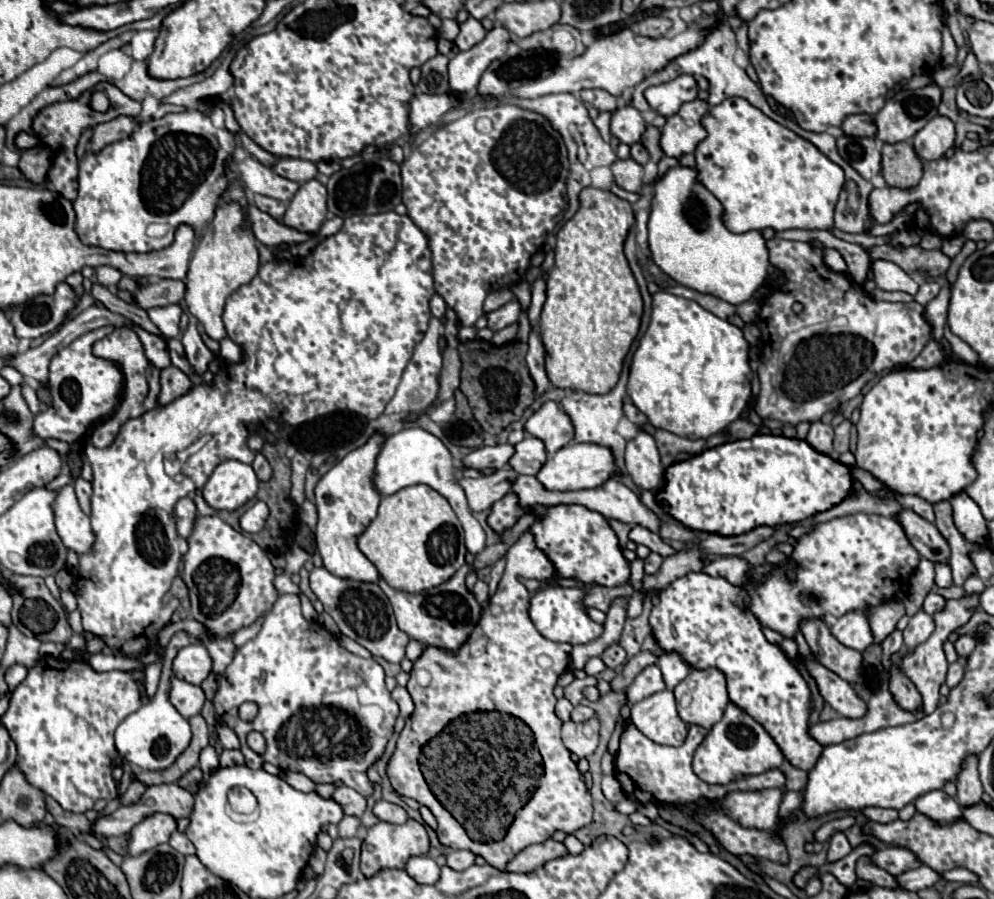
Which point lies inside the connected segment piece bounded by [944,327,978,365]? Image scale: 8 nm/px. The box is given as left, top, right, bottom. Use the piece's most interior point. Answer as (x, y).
(963, 350)

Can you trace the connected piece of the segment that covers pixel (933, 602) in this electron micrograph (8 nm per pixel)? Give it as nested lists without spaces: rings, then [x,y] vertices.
[[[928,593],[926,599],[924,599],[922,609],[924,609],[928,615],[934,615],[934,613],[940,611],[944,605],[946,605],[946,599],[944,599],[944,597],[940,597],[938,593]]]

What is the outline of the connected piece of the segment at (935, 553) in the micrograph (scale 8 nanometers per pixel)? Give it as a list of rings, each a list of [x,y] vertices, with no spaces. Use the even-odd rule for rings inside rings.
[[[902,509],[902,513],[898,513],[898,517],[894,517],[894,519],[902,525],[908,541],[914,545],[914,549],[920,553],[920,557],[926,557],[932,563],[950,559],[948,543],[940,535],[940,531],[936,529],[934,523],[922,519],[920,515],[916,515],[910,509]]]

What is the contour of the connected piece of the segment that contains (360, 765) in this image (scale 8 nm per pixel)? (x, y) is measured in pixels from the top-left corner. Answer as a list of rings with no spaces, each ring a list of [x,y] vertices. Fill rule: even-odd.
[[[280,595],[278,601],[274,603],[274,611],[270,611],[270,613],[266,615],[264,625],[262,625],[258,637],[250,639],[248,643],[244,643],[242,647],[238,647],[238,649],[234,651],[234,657],[232,657],[230,665],[226,667],[224,673],[218,675],[218,689],[216,689],[216,695],[214,695],[212,703],[214,703],[216,715],[222,715],[224,723],[238,735],[238,739],[240,739],[240,751],[244,753],[246,765],[248,765],[250,769],[260,769],[262,763],[268,761],[268,763],[276,765],[278,769],[290,769],[290,771],[306,773],[306,775],[308,775],[312,781],[316,781],[316,783],[332,783],[332,779],[334,779],[334,781],[342,781],[344,785],[356,789],[356,791],[358,791],[360,795],[364,795],[364,797],[372,795],[372,783],[368,781],[366,771],[368,771],[368,767],[370,767],[376,759],[382,757],[384,747],[386,747],[386,743],[388,743],[388,737],[390,737],[392,731],[394,731],[394,721],[396,721],[396,717],[398,717],[398,703],[390,697],[390,691],[388,691],[386,685],[384,685],[384,671],[382,671],[382,667],[380,667],[374,659],[362,659],[362,657],[354,655],[354,653],[346,651],[346,649],[340,645],[338,637],[334,637],[330,631],[326,631],[318,621],[306,621],[304,615],[302,615],[302,611],[300,611],[300,599],[298,599],[298,595]],[[348,687],[356,689],[360,705],[362,705],[362,707],[368,707],[368,709],[370,709],[370,715],[348,715],[348,713],[340,711],[338,707],[328,707],[328,705],[322,703],[322,695],[324,695],[324,693],[336,693],[336,691],[342,691],[342,689],[348,689]],[[244,701],[254,701],[254,703],[258,705],[258,717],[256,717],[254,721],[240,721],[240,719],[238,719],[238,707],[240,707]],[[250,731],[260,731],[260,733],[264,735],[264,739],[266,739],[266,743],[268,743],[264,755],[254,753],[254,751],[246,745],[246,735],[248,735]]]

